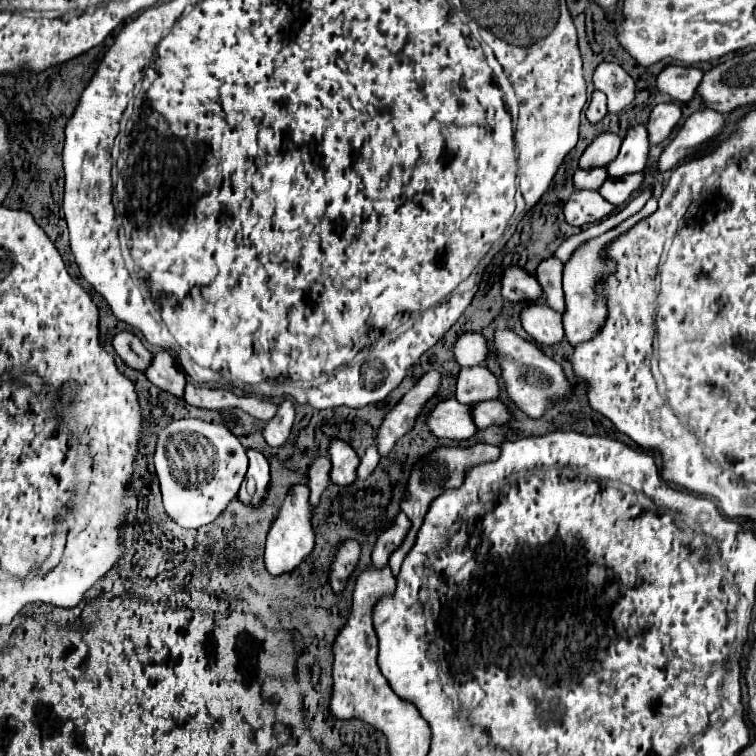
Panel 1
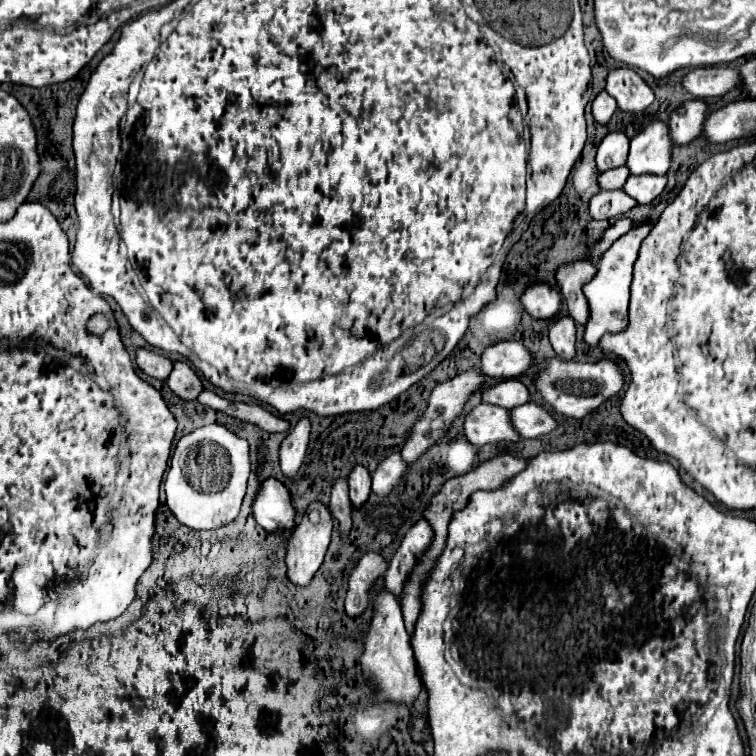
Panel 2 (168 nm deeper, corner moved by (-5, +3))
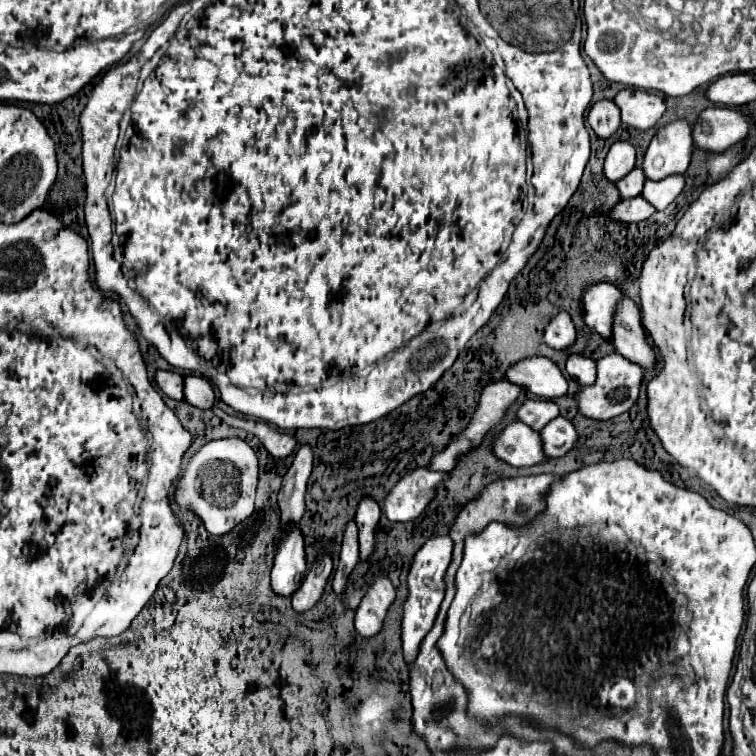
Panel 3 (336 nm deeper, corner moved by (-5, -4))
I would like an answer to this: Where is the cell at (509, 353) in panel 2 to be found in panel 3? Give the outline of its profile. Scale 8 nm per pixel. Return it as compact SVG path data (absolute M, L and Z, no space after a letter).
M532 357L516 363L506 371L506 377L540 399L558 399L568 393L568 379L558 365L546 357Z

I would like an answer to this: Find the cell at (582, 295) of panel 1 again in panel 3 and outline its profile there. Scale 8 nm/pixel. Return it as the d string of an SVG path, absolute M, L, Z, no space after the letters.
M624 297L622 303L618 305L612 343L614 343L614 349L628 361L632 361L644 369L654 369L656 351L648 343L646 333L640 325L638 307L628 297Z

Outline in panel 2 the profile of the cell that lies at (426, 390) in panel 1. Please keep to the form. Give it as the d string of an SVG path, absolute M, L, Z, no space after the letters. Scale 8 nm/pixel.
M468 370L468 372L464 372L464 374L458 374L458 376L454 376L454 378L446 380L446 382L440 382L440 384L432 390L432 394L428 396L428 402L426 402L426 408L424 408L422 416L412 424L412 430L410 430L406 442L404 442L402 450L400 450L402 460L404 460L404 462L414 462L428 446L432 446L432 444L444 434L444 430L452 424L452 420L460 414L460 410L462 410L462 406L466 404L468 396L470 396L472 392L478 392L484 384L486 384L486 376L480 376L480 374L476 374L474 370Z

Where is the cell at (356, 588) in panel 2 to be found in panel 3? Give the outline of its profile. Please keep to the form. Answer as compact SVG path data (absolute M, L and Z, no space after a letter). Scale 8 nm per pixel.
M378 577L372 587L368 589L368 593L364 595L358 611L356 611L356 631L362 637L374 637L382 631L384 627L384 619L388 615L390 605L394 603L396 597L396 589L392 587L392 583L384 577Z

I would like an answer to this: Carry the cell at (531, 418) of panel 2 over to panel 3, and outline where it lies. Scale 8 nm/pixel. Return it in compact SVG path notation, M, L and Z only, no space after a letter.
M564 417L552 419L540 431L540 437L544 441L544 453L548 457L564 457L568 451L572 451L572 447L576 445L576 439L578 439L574 425Z

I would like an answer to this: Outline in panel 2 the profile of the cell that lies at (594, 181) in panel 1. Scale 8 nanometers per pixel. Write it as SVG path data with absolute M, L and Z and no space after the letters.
M622 166L622 168L612 168L608 172L600 172L598 174L598 186L602 190L616 190L616 188L622 188L626 178L630 176L628 168Z

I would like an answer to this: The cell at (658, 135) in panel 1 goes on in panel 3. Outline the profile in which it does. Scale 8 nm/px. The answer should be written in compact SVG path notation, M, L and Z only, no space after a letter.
M710 107L702 111L692 137L696 147L720 153L744 141L752 129L754 121L750 113L728 107Z

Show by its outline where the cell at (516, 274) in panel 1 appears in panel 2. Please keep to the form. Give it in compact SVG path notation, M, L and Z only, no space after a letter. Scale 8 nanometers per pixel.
M546 282L530 284L520 294L520 302L530 316L542 318L542 320L552 320L560 310L560 294Z

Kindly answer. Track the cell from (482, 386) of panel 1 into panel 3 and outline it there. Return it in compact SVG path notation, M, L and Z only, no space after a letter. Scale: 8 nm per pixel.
M544 399L524 401L524 405L518 409L518 419L524 421L534 431L542 431L558 415L560 415L558 405L554 401L544 401Z

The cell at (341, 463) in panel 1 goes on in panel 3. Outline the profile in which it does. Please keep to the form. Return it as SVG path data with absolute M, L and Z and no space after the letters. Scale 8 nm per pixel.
M364 499L358 505L358 513L356 513L356 525L360 531L360 557L368 559L368 555L372 555L372 547L374 547L374 535L376 535L376 527L380 521L380 507L374 499Z

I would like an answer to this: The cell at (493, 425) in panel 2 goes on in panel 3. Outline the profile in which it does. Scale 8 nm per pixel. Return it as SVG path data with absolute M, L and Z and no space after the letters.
M520 421L510 423L498 433L498 439L494 441L494 455L512 467L532 467L548 459L542 449L540 433Z

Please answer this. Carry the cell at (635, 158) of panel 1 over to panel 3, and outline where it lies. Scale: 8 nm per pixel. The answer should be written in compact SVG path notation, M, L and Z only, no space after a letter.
M676 119L674 123L660 127L644 155L646 177L652 181L660 181L668 175L684 173L690 165L692 151L692 127L686 119Z

